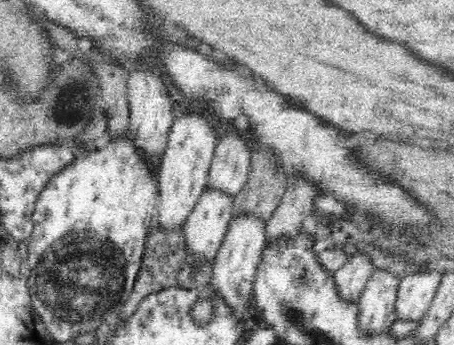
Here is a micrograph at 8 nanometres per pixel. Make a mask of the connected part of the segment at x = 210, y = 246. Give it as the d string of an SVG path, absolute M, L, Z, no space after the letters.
M208 184L188 215L189 246L199 255L215 257L225 237L235 206L235 196L223 186Z

